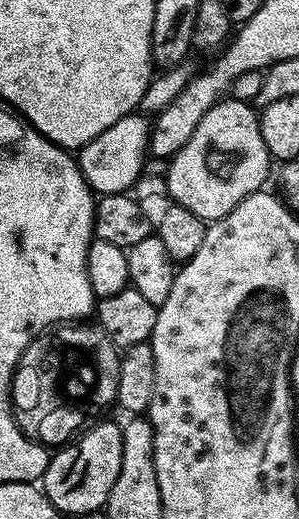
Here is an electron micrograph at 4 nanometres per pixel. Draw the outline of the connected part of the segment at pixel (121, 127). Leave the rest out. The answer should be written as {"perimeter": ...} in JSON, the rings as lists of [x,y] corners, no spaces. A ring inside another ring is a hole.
{"perimeter":[[[133,112],[122,116],[122,120],[114,120],[106,132],[98,132],[94,140],[81,146],[78,151],[80,171],[93,195],[129,193],[144,173],[144,162],[149,157],[148,135],[150,122],[143,113]]]}

